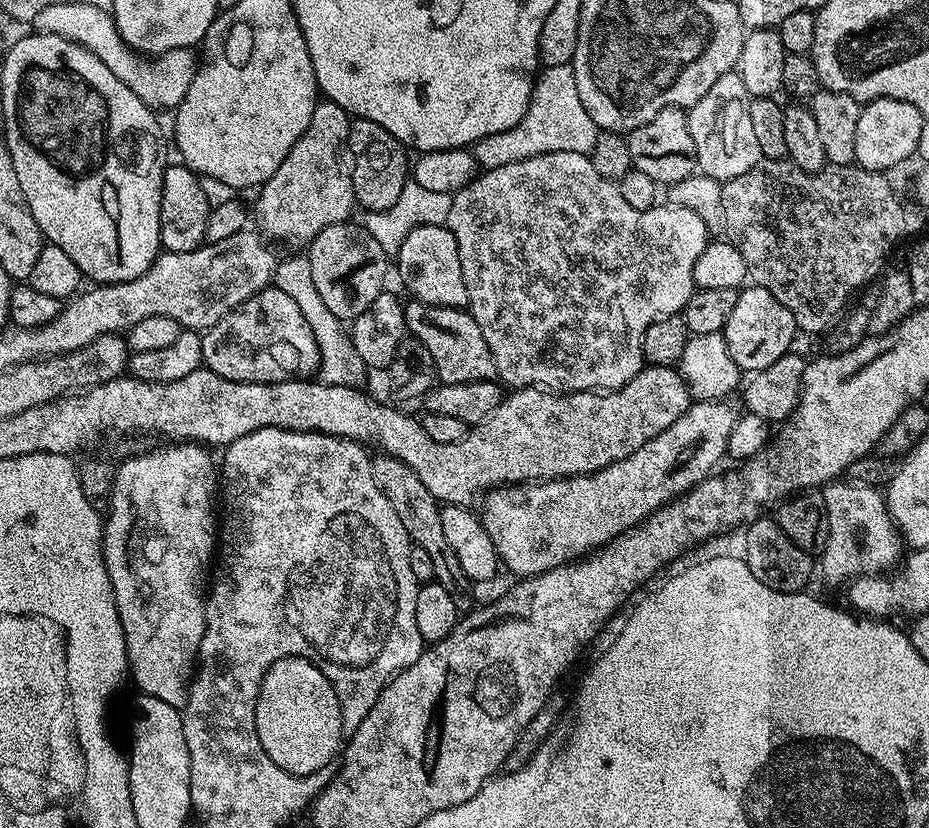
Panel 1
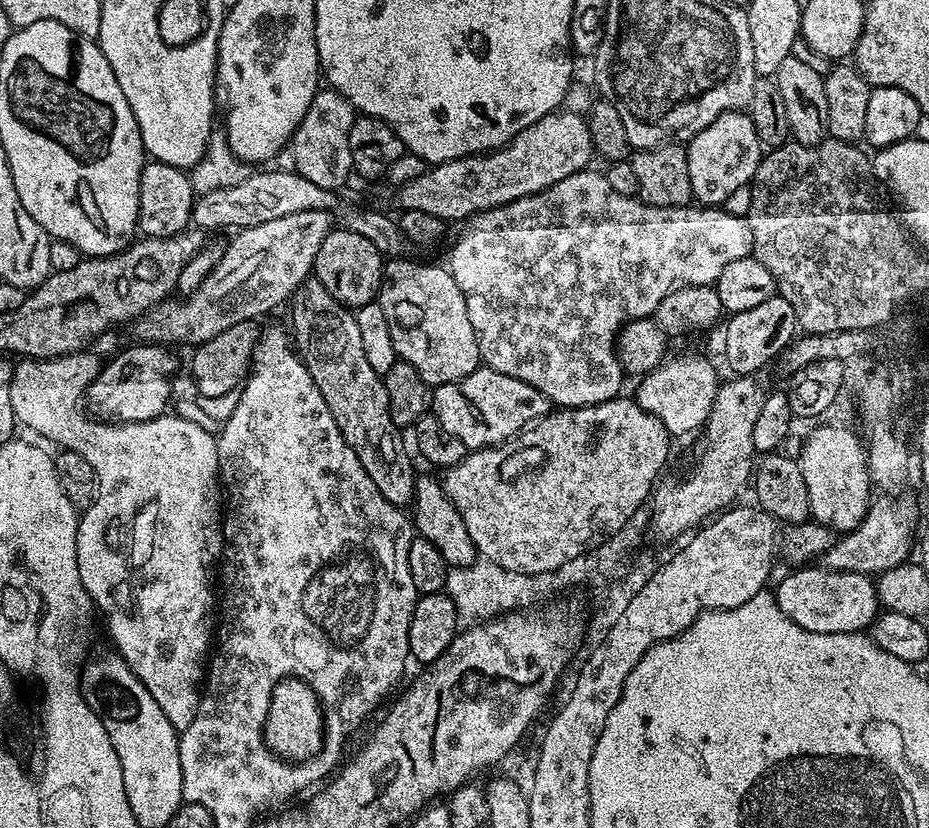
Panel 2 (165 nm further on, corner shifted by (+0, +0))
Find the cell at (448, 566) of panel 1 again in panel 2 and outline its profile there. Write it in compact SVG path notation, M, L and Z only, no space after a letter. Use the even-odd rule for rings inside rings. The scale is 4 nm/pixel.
M315 278L303 280L298 286L290 301L291 308L290 332L294 337L294 347L300 359L304 361L304 365L310 370L310 378L314 378L314 386L322 390L322 398L326 398L326 406L330 406L330 414L334 414L334 422L338 422L338 430L342 438L346 438L350 450L358 454L358 462L362 462L362 470L370 474L370 482L378 486L378 494L382 494L382 498L397 506L411 505L418 469L412 465L412 460L408 457L408 448L400 437L403 436L401 429L397 428L392 420L384 378L371 368L362 350L362 337L353 309L338 303L330 294L330 290L326 290L326 286L322 286L322 282L318 282Z

